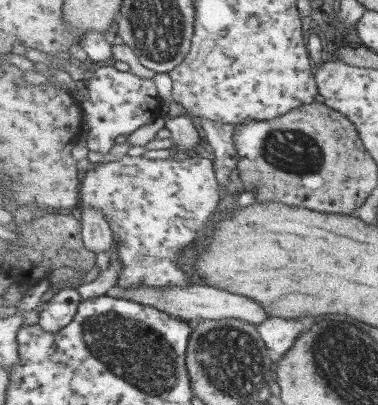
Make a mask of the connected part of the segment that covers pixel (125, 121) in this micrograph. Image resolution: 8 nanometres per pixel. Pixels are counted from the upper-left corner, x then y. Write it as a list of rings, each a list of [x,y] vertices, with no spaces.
[[[110,64],[101,67],[90,79],[86,99],[81,103],[86,121],[90,125],[87,159],[95,163],[105,161],[107,153],[121,135],[131,135],[139,127],[147,125],[155,117],[163,117],[161,97],[154,79],[143,79],[128,71],[119,71]]]

